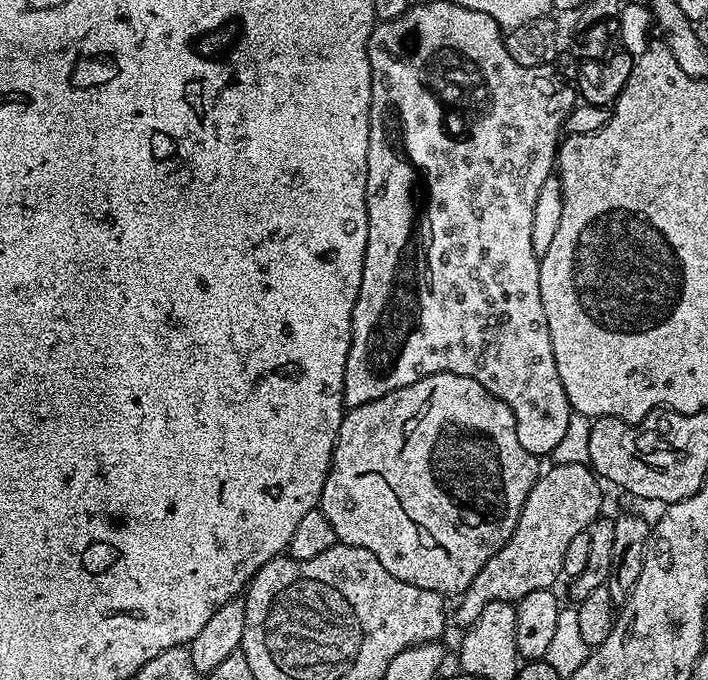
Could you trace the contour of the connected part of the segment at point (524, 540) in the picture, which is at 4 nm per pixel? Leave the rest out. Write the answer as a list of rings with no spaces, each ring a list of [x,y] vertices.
[[[552,464],[541,471],[539,478],[534,482],[530,494],[526,498],[526,506],[522,506],[522,514],[518,518],[518,526],[514,534],[478,570],[474,582],[459,597],[460,605],[456,608],[456,620],[461,626],[467,626],[474,623],[478,614],[490,606],[490,602],[506,600],[509,602],[519,602],[530,590],[542,590],[543,588],[552,588],[556,579],[561,579],[564,570],[564,559],[566,558],[566,546],[570,546],[570,538],[589,531],[598,517],[600,512],[600,484],[595,472],[592,471],[588,464]]]

